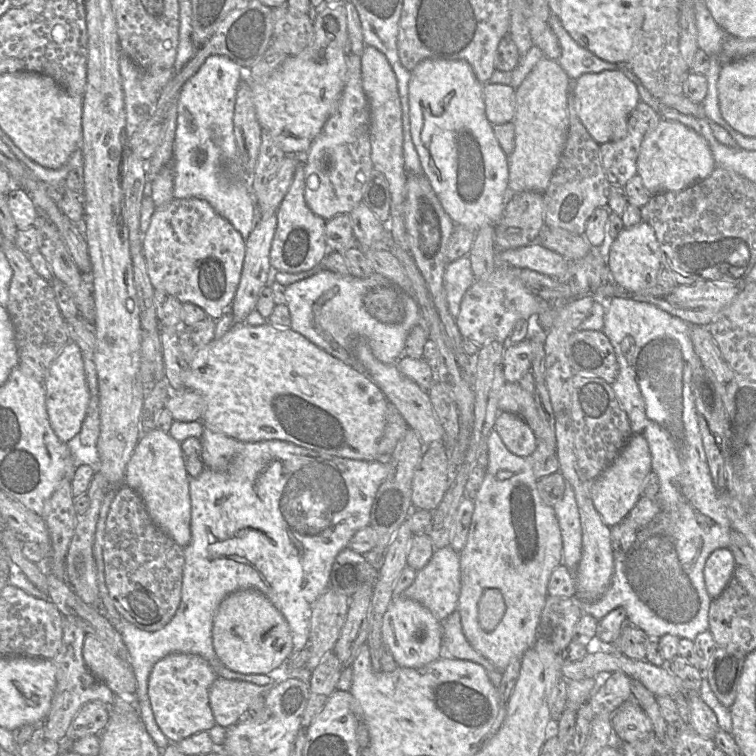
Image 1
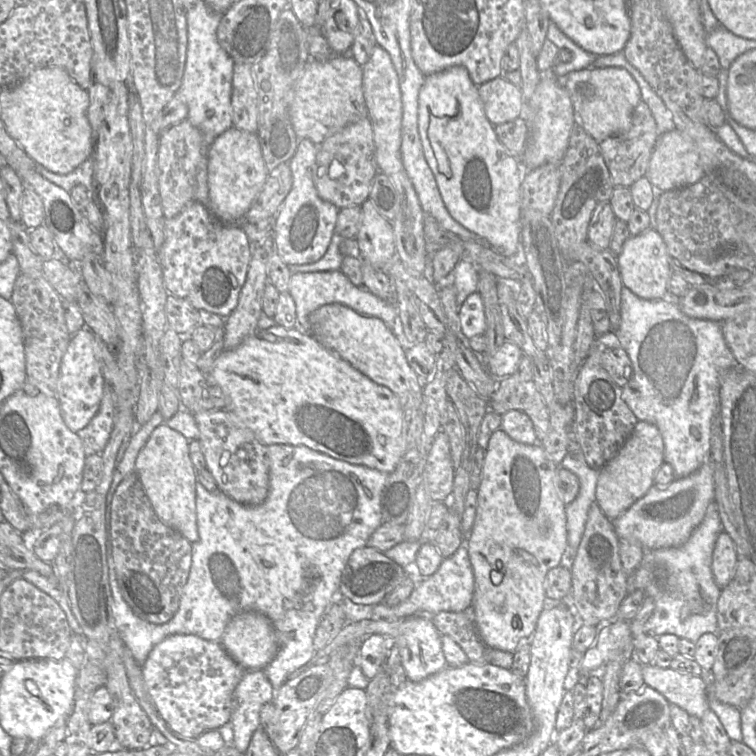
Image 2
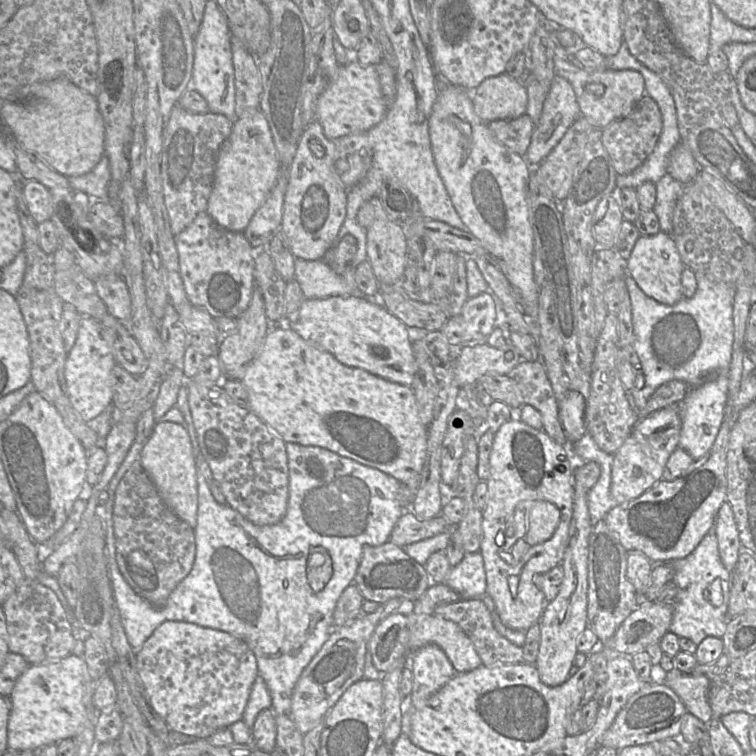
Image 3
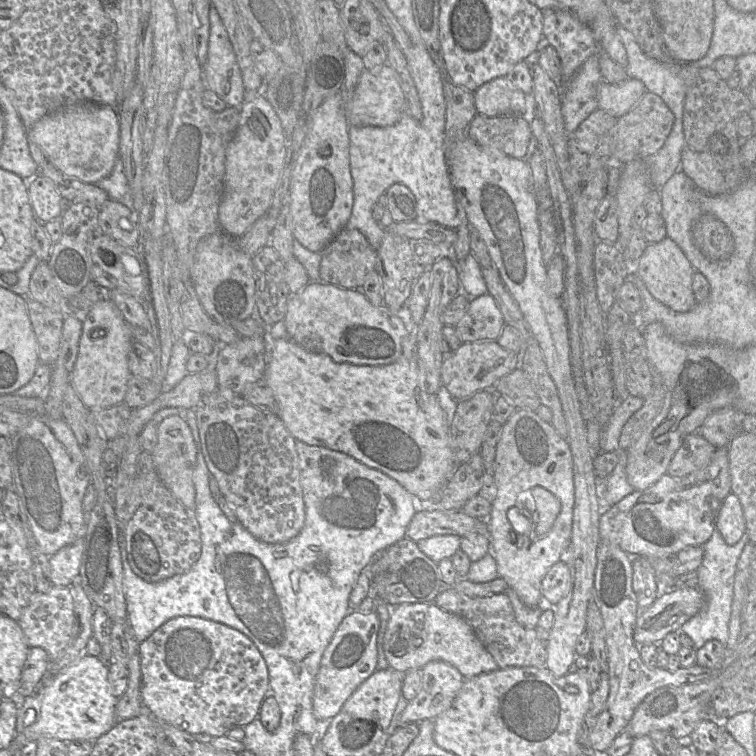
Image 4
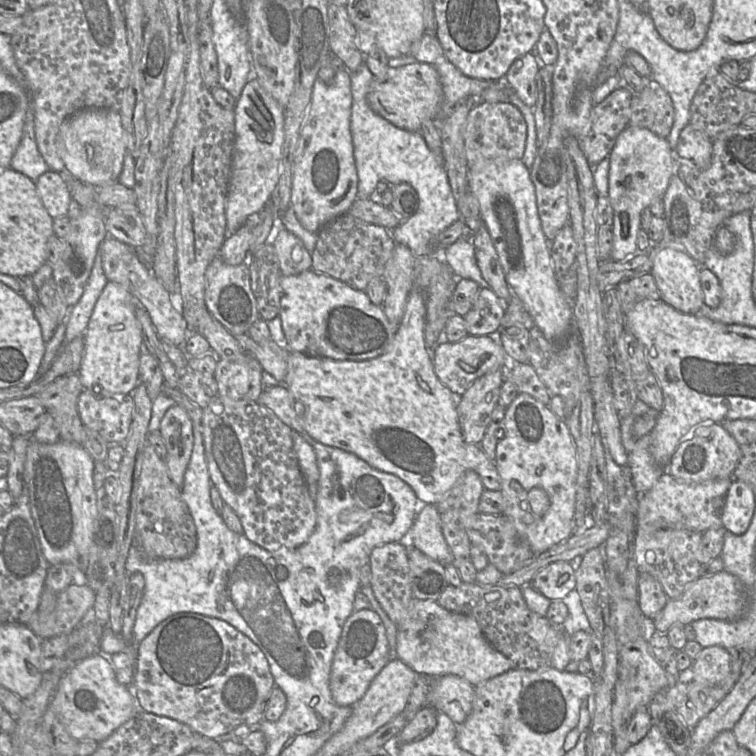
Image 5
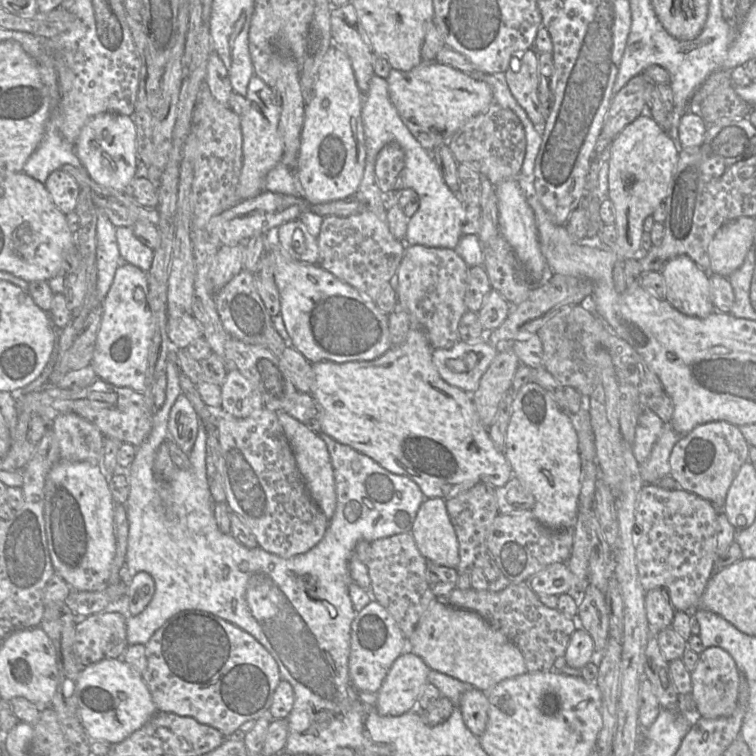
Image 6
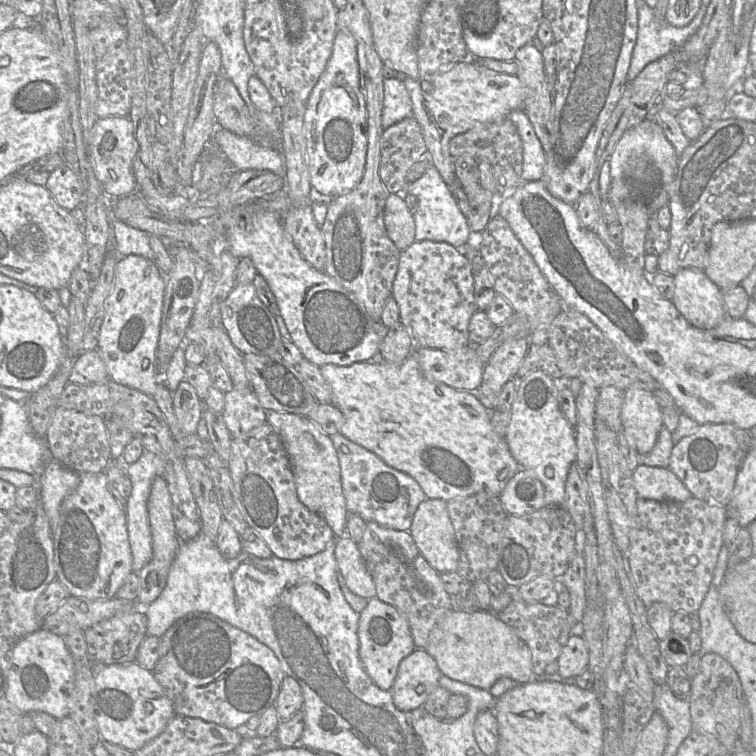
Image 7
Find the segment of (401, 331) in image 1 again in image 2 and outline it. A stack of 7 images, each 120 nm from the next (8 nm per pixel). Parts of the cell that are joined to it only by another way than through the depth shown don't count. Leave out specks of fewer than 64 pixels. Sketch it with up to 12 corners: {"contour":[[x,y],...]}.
{"contour":[[340,270],[293,273],[288,292],[298,328],[309,315],[342,304],[392,330],[395,303],[355,286]]}

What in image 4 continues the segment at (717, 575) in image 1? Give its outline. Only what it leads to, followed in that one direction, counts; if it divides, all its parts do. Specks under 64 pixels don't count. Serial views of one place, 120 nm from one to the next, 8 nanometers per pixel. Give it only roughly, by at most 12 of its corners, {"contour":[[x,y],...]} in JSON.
{"contour":[[734,493],[725,498],[716,519],[728,545],[746,532],[742,505]]}

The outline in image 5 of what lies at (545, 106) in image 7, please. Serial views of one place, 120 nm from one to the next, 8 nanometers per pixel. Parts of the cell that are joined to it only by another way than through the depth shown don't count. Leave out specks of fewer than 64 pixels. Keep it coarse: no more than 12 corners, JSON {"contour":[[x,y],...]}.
{"contour":[[529,52],[516,59],[505,84],[531,108],[538,99],[538,62]]}

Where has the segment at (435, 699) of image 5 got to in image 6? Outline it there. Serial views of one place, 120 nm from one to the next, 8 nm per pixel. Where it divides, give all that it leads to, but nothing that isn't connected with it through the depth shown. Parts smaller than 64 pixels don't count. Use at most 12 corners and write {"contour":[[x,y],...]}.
{"contour":[[478,689],[460,698],[463,721],[472,734],[485,731],[489,701]]}

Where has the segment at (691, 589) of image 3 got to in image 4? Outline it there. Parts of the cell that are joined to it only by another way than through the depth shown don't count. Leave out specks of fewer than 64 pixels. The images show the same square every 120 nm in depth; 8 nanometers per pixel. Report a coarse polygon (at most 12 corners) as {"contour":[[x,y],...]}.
{"contour":[[719,531],[696,572],[706,603],[680,628],[696,650],[728,641],[736,567],[745,532],[728,545]]}

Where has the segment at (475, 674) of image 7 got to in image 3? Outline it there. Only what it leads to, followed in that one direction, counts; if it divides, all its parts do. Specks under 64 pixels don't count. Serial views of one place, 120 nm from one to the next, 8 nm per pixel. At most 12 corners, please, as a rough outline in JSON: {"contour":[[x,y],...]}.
{"contour":[[394,612],[373,632],[368,651],[386,673],[427,644],[456,673],[482,665],[470,638],[436,614]]}

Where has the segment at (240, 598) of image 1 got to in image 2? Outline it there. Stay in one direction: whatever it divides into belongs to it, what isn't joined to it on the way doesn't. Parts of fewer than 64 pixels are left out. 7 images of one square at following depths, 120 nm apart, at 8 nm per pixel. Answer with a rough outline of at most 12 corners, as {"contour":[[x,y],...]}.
{"contour":[[241,612],[221,644],[246,671],[264,670],[278,651],[261,613]]}

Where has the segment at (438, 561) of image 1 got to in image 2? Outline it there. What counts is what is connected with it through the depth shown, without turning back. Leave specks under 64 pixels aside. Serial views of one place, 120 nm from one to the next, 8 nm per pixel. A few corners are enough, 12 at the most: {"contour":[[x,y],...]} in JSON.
{"contour":[[466,542],[405,601],[374,605],[372,619],[470,610],[473,569]]}

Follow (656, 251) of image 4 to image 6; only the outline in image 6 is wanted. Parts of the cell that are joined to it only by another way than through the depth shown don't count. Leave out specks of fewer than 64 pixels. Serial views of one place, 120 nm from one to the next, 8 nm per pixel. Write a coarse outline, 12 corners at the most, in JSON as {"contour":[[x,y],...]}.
{"contour":[[686,255],[661,270],[665,299],[687,316],[714,312],[710,272]]}

